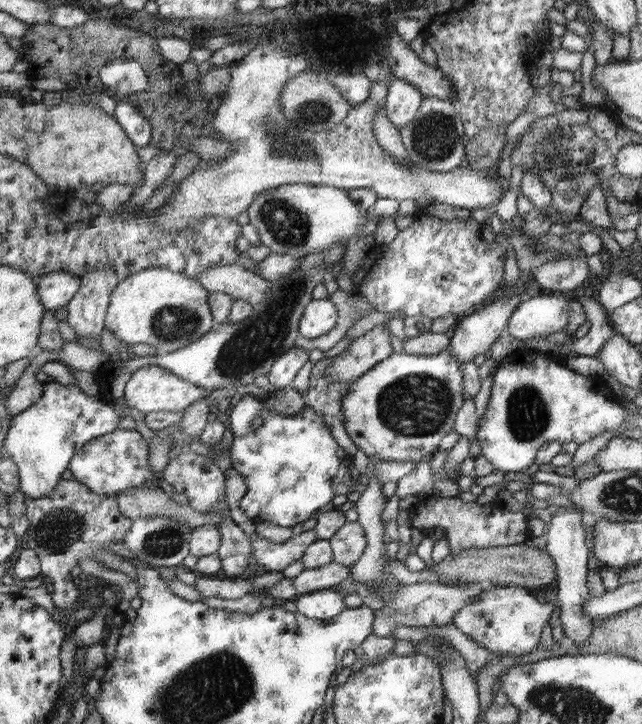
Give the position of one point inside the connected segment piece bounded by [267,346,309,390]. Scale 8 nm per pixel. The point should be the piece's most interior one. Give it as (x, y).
(286, 367)

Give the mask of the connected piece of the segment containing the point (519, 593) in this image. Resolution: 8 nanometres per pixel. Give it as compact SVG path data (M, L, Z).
M487 585L486 592L474 598L472 604L460 608L454 616L453 623L468 638L488 648L498 656L522 656L536 650L540 642L540 634L544 624L548 622L552 610L552 602L542 604L524 587L516 585Z

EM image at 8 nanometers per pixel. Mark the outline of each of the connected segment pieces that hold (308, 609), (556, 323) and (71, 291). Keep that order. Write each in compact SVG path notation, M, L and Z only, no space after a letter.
M329 589L300 595L294 601L298 613L316 620L333 619L344 611L342 594Z
M550 292L528 297L509 317L508 332L518 340L547 337L565 330L571 320L569 298L566 293Z
M49 272L38 277L37 291L47 310L56 310L67 305L80 286L81 277L69 272Z

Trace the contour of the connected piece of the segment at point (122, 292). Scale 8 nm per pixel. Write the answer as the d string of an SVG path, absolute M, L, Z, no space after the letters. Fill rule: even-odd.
M150 268L121 280L112 291L105 327L127 344L150 344L159 352L174 352L197 341L214 326L209 291L201 281L166 268Z

